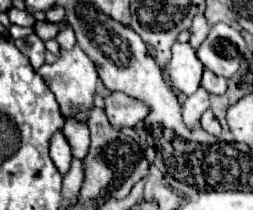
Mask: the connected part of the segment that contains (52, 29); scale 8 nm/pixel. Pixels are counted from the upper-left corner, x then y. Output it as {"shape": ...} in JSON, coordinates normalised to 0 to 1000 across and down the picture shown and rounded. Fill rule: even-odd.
{"shape":[[[249,90],[249,100],[233,100],[233,110],[202,110],[202,100],[146,100],[138,110],[138,129],[130,129],[130,148],[170,186],[170,195],[186,195],[186,186],[202,186],[202,167],[225,167],[233,157],[233,138],[249,138],[249,119],[265,119],[273,129],[273,110]]]}

